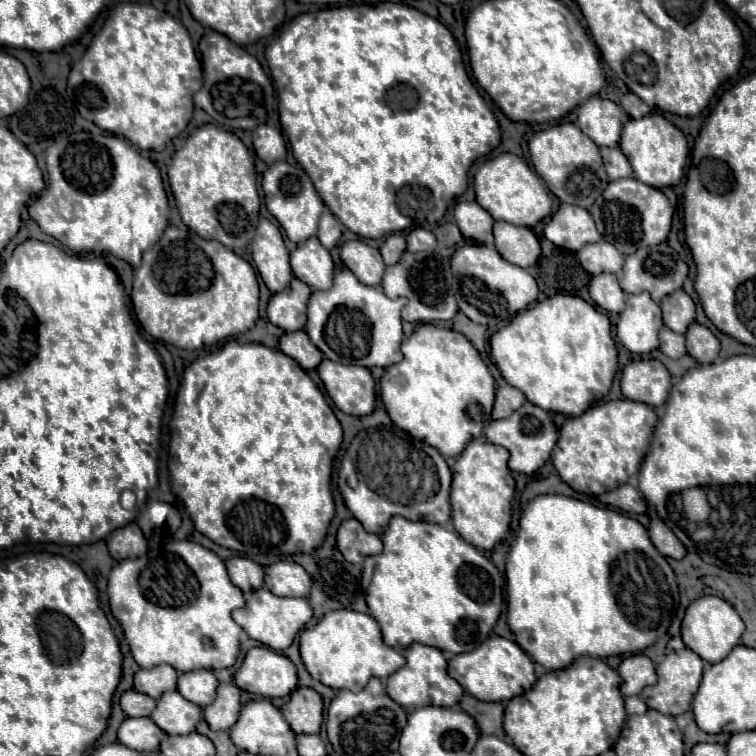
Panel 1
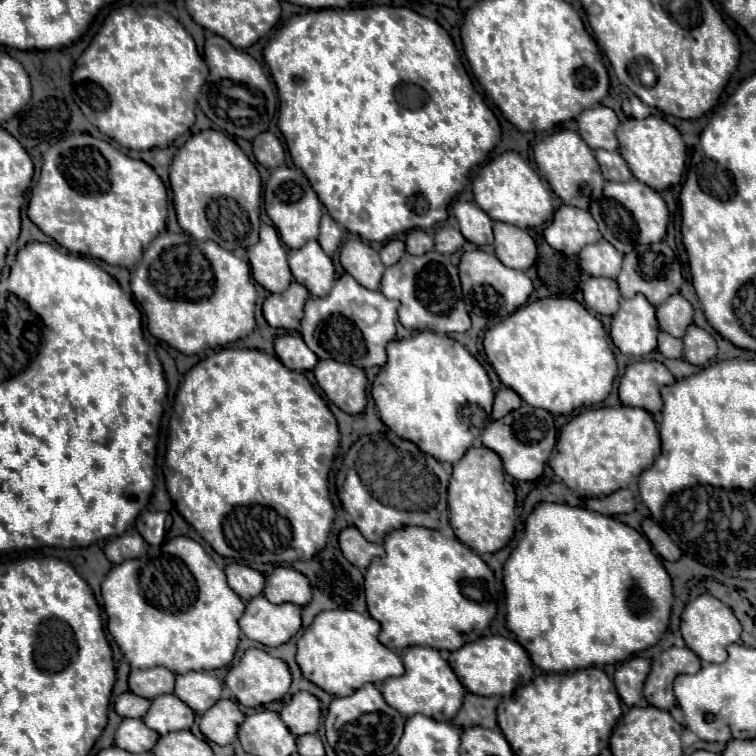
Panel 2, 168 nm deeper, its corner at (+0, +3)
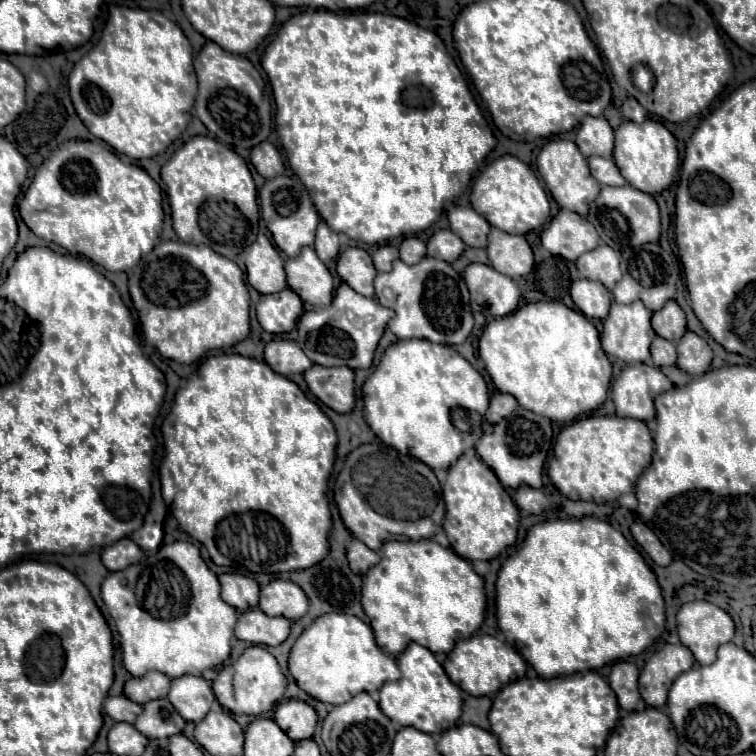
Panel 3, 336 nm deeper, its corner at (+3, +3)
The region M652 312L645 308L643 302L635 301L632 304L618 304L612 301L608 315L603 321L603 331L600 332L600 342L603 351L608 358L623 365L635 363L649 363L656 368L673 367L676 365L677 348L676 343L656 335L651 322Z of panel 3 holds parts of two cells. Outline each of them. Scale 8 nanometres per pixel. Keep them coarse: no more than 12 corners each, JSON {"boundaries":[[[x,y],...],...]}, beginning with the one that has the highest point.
{"boundaries":[[[612,301],[600,342],[623,365],[651,362],[652,312]],[[655,335],[650,347],[656,368],[676,365],[676,343]]]}

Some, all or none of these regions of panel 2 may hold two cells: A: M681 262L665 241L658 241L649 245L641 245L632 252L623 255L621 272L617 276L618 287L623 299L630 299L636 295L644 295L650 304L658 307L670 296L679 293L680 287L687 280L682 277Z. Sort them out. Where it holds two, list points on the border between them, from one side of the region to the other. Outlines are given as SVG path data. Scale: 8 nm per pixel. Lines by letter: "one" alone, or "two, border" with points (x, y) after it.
A: one

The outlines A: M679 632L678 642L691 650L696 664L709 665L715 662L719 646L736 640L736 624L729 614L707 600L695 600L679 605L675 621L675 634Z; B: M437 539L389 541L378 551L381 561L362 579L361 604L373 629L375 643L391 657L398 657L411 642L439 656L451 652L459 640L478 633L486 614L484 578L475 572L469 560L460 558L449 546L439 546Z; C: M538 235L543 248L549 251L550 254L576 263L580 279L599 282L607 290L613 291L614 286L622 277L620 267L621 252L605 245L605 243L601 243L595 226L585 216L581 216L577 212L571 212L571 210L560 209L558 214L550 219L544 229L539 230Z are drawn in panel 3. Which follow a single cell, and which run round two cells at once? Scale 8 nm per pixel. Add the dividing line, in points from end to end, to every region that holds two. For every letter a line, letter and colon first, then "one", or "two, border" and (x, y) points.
A: one
B: one
C: two, border (601, 243), (593, 249), (585, 251), (576, 262)

